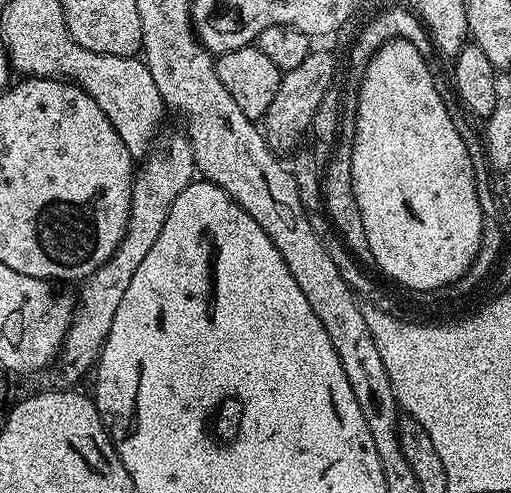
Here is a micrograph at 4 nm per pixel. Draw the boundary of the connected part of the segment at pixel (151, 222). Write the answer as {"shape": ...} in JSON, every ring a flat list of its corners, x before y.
{"shape":[[182,134,169,138,162,148,155,147,149,151,139,163,134,175,132,198,130,199,129,226,126,228,120,246,85,280,81,281,82,296,77,297,74,321,70,323,68,334,62,343,62,351,56,361,58,376,63,385,74,386,86,371,93,369,98,362,104,342,108,338,108,330,112,330,112,318,116,318,116,309,120,306,120,298,128,290,128,282,136,275,140,262,144,262,148,250,156,238,160,238,160,230,168,220,172,204,176,202,180,191,189,186,195,179,197,168,194,164,194,151,189,139]]}

